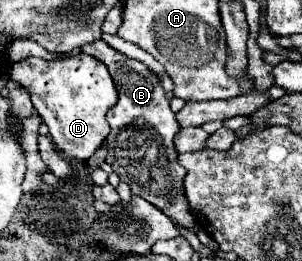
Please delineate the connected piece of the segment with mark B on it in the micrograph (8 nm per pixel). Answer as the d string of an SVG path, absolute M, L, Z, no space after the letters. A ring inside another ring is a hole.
M102 39L96 43L88 43L88 47L82 47L82 51L100 59L108 67L118 91L118 103L106 115L110 123L110 135L106 137L106 161L112 165L114 173L118 173L120 179L132 187L134 195L156 205L166 215L174 217L182 227L194 229L196 221L188 207L188 201L184 199L184 169L180 167L180 163L176 163L178 153L172 143L180 125L170 109L166 91L162 89L158 75L144 63L112 49Z

